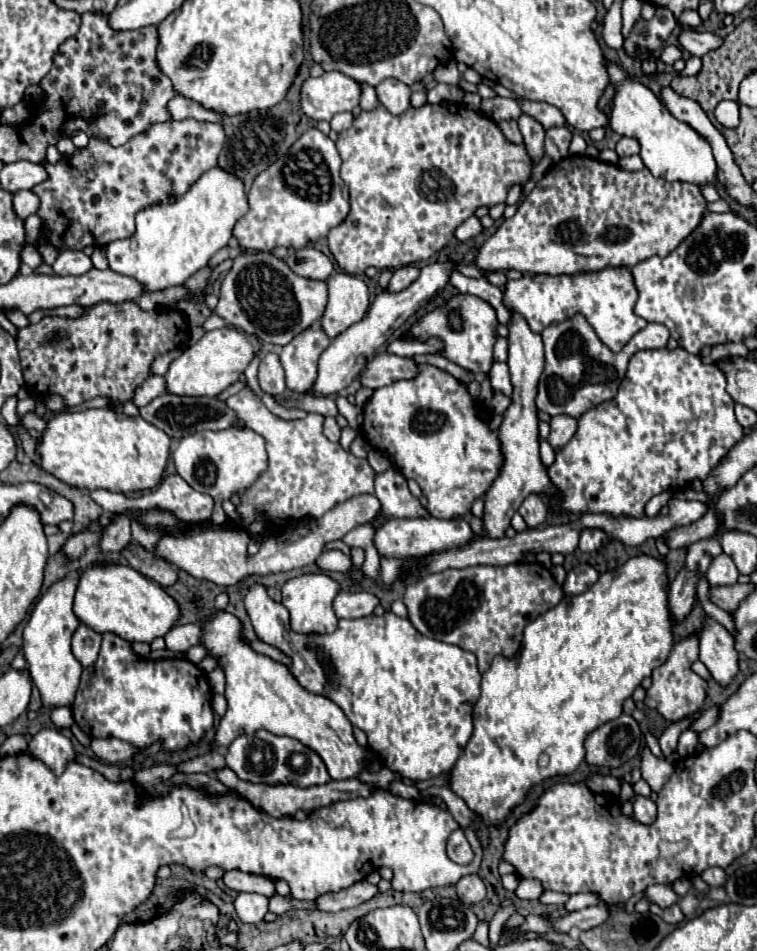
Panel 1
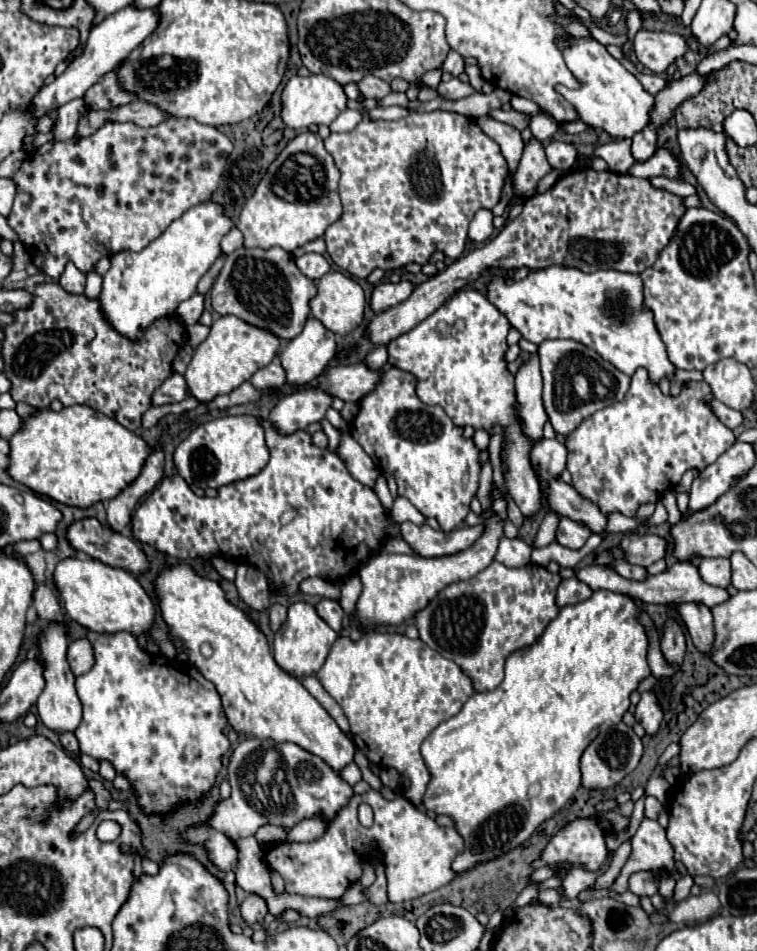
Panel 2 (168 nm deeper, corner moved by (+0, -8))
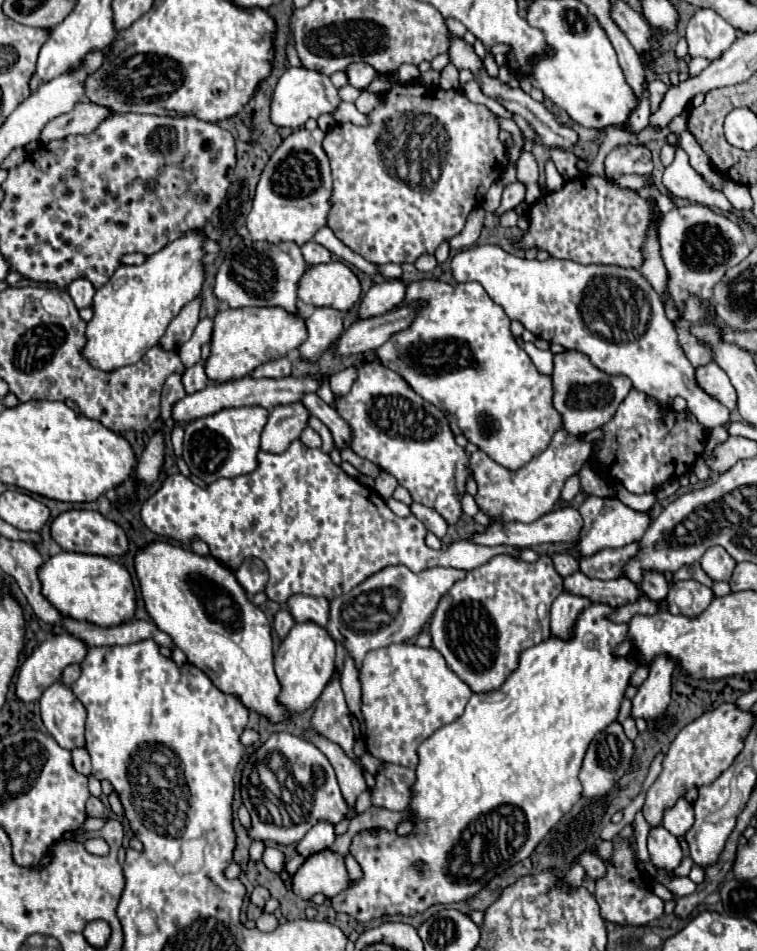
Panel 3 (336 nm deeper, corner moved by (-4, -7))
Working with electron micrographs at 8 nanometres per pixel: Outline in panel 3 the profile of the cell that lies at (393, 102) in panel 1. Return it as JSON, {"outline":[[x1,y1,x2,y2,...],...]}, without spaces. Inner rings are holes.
{"outline":[[354,62,354,66,346,68,346,76,354,88,362,90,376,78,376,70,372,66,366,66,366,62]]}

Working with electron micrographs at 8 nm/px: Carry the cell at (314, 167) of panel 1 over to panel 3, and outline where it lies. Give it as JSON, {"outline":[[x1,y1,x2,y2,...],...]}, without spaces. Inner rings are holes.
{"outline":[[300,128,292,132,270,156,258,180,254,206,246,220,252,240,266,240,270,244,296,242,302,246,312,240,312,236,326,224,332,176,328,156,322,150,322,138,324,132,320,128]]}

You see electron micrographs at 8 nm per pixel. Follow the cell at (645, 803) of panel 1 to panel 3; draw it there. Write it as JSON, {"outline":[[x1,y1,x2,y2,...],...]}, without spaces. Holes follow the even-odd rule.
{"outline":[[664,826,650,830,648,852,650,852,652,864,658,868,666,868,666,870,678,868,682,858,684,858,684,852,680,848,678,838,672,836]]}

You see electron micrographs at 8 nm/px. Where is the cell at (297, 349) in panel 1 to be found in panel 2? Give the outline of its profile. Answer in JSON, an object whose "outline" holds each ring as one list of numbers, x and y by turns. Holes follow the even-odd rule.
{"outline":[[308,319,304,331,286,343,280,361,286,371,288,387,302,387,316,379,336,351,336,335,320,321]]}

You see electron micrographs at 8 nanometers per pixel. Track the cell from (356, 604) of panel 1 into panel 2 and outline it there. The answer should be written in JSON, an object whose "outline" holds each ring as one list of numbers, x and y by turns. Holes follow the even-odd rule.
{"outline":[[322,599,318,605,316,605,316,611,318,615,334,629,334,631,342,631,342,619,344,619,344,611,340,607,338,601,332,601,332,599]]}

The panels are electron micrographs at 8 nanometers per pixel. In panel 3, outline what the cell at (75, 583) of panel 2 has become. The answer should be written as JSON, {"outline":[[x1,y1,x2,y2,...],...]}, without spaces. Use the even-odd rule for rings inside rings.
{"outline":[[60,552,50,556,38,568,42,596,64,616,86,620,98,626,116,626,134,616,136,592,128,570,108,556]]}

